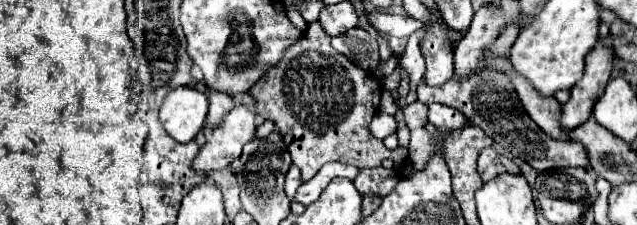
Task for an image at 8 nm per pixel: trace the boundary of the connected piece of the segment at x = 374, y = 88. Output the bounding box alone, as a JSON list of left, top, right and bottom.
[247,21,407,181]

